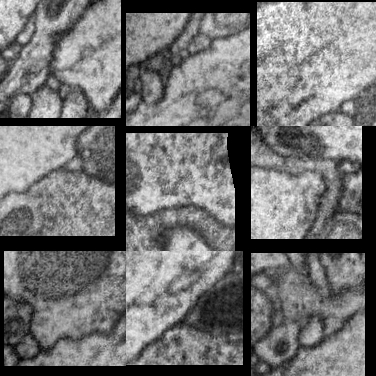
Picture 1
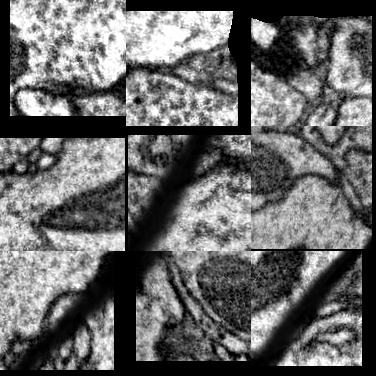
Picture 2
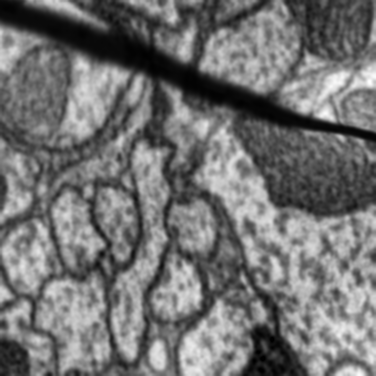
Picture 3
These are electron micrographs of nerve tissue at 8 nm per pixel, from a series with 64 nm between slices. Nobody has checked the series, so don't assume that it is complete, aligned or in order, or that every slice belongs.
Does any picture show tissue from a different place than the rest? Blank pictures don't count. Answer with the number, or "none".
3

